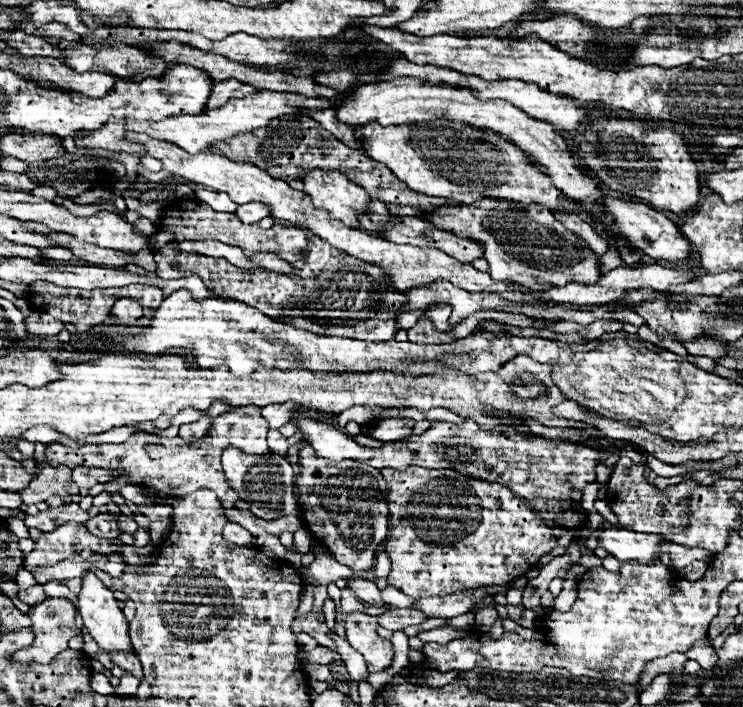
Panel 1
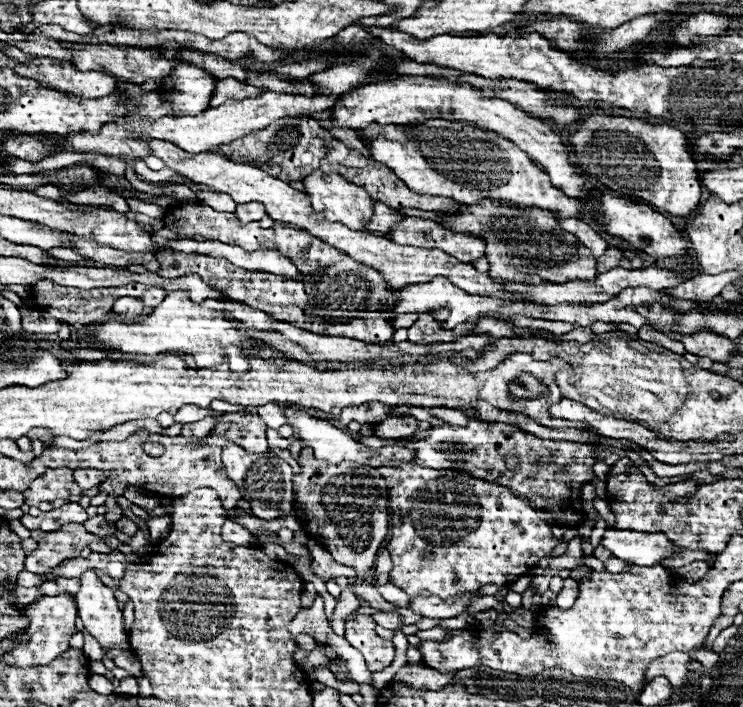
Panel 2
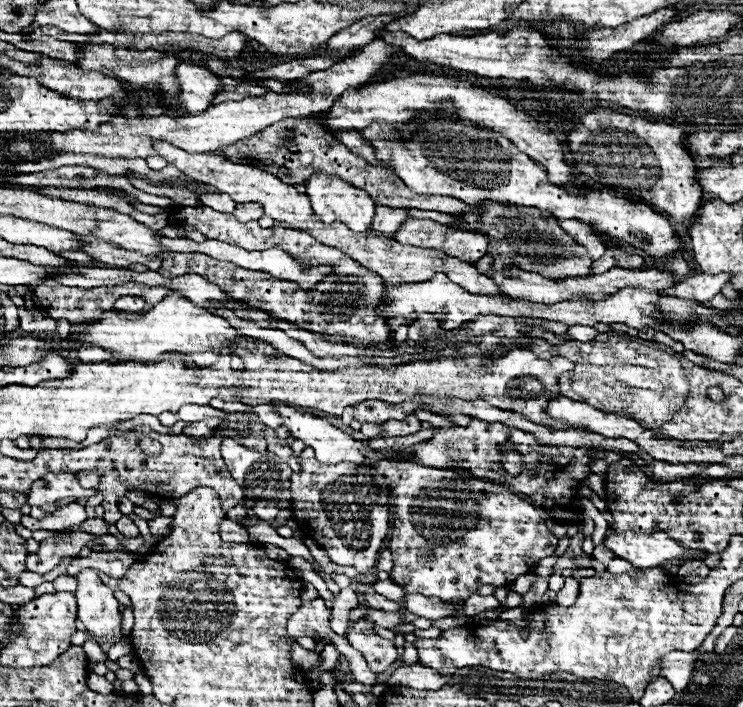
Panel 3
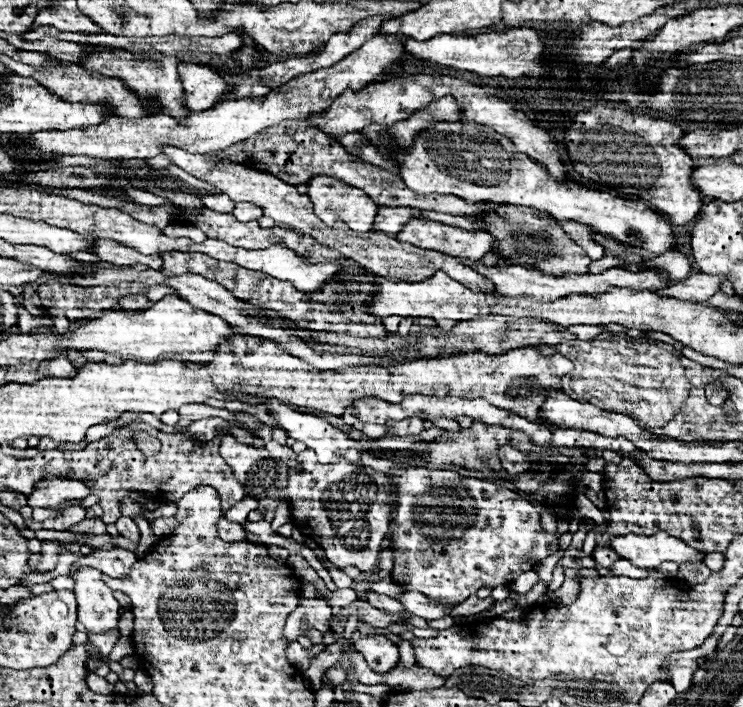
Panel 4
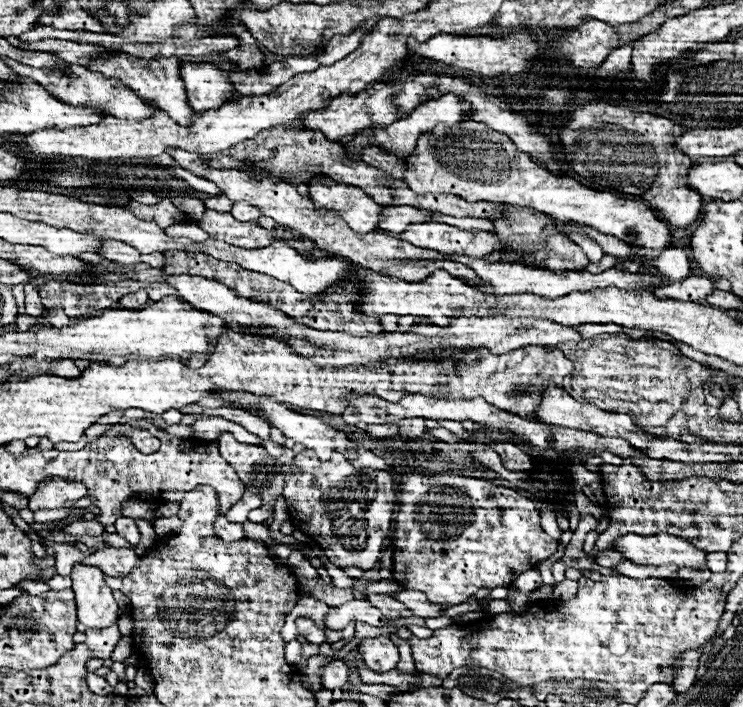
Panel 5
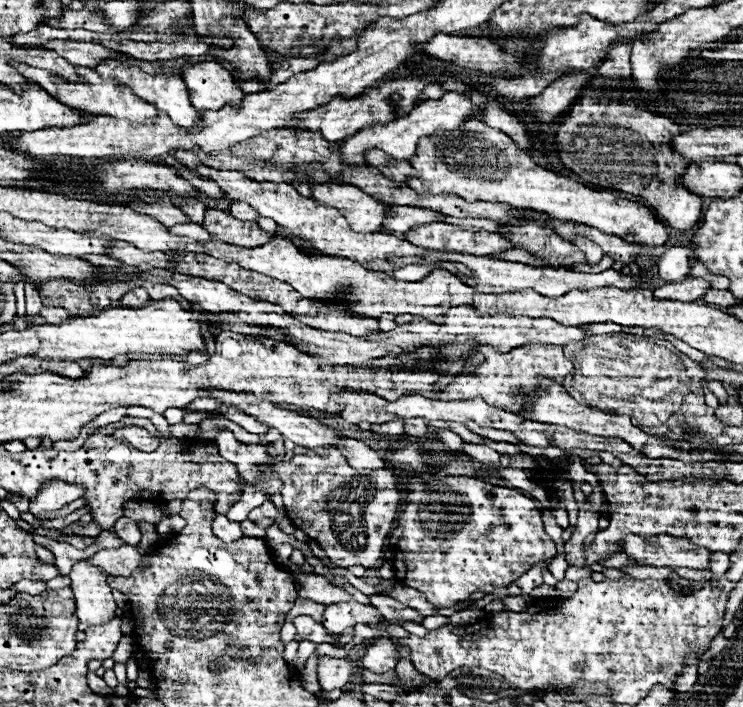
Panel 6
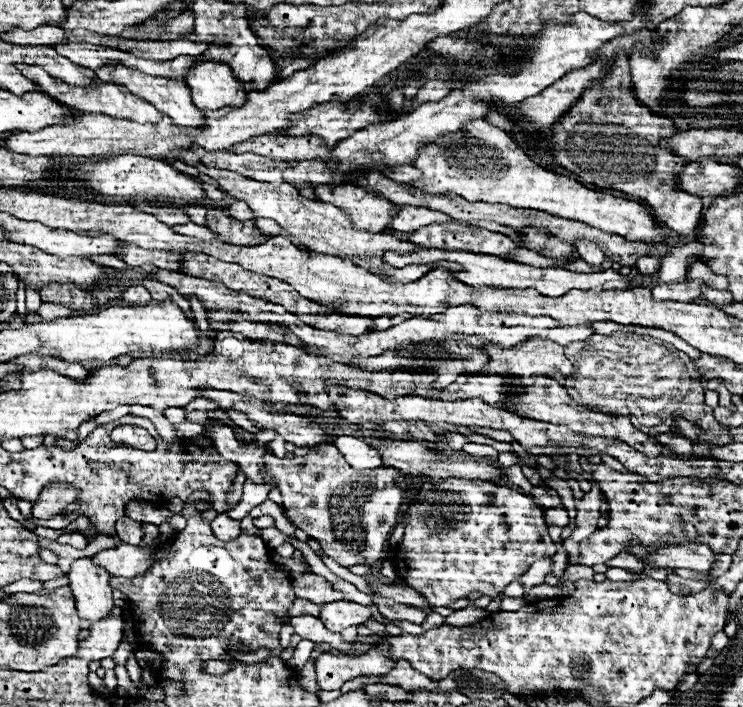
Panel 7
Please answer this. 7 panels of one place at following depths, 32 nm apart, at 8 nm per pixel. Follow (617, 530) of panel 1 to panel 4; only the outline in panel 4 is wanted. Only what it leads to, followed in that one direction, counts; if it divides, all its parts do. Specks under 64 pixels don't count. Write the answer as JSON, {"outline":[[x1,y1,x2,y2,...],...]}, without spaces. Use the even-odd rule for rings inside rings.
{"outline":[[634,532,612,536,608,548,612,548,620,558,630,560,638,568,656,568,666,560,676,564,692,564,704,560,702,552,688,548,682,540,674,540,666,532,656,532,652,536]]}

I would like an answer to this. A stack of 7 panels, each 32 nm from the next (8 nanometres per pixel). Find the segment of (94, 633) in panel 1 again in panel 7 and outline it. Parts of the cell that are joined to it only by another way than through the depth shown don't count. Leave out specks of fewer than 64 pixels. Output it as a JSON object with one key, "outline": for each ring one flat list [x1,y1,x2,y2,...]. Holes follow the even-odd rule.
{"outline":[[80,558,72,564,68,578,82,620,98,622,112,616,112,588,108,586,108,572,104,568,92,564,90,558]]}

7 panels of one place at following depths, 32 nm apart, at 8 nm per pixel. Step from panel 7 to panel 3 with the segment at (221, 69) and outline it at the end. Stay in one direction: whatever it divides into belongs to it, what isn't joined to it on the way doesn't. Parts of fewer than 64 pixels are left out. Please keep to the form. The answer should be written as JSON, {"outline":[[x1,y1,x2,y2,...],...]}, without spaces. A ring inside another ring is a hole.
{"outline":[[178,64,176,66,176,80,180,84,180,94,176,100,176,110,180,114,196,114,204,112,204,108,212,106,212,96,220,88,220,78,204,72,204,68,196,68,196,64]]}

